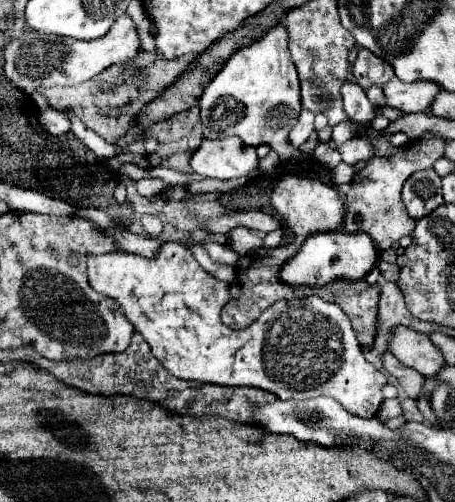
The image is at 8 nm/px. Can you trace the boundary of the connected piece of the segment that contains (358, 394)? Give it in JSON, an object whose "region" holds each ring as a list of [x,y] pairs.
{"region":[[[169,241],[161,247],[155,259],[145,259],[127,251],[89,257],[87,273],[93,289],[117,299],[135,331],[141,333],[151,345],[153,355],[157,355],[165,369],[179,379],[193,379],[225,387],[257,387],[277,395],[279,399],[313,399],[321,395],[333,397],[347,411],[353,411],[359,417],[375,417],[383,403],[381,389],[387,385],[387,377],[363,357],[351,323],[341,307],[327,303],[317,295],[297,301],[279,301],[265,311],[263,325],[231,329],[219,319],[223,305],[231,299],[229,285],[213,279],[213,275],[209,275],[197,263],[189,251],[189,245]]]}

